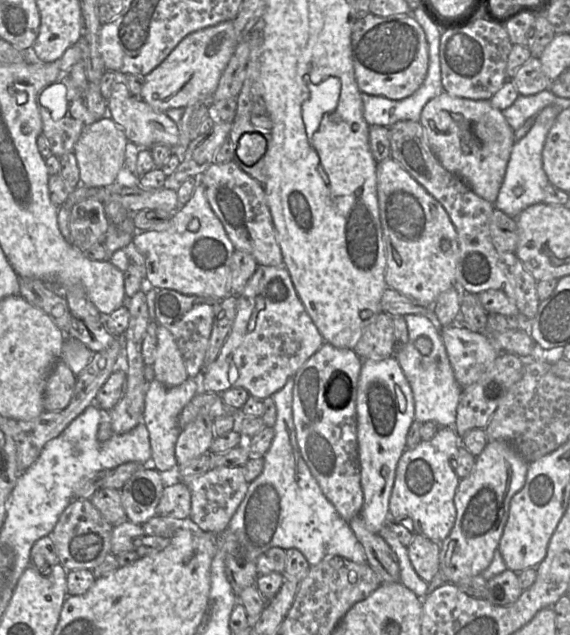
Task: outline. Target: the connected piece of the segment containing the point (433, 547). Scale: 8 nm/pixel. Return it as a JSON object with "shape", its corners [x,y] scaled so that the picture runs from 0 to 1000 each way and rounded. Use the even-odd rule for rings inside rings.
{"shape":[[[730,841],[714,865],[726,898],[753,920],[770,901],[774,857]]]}

